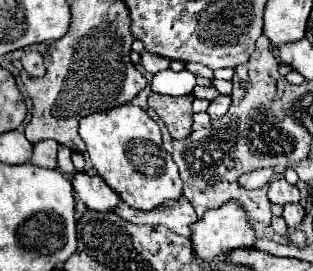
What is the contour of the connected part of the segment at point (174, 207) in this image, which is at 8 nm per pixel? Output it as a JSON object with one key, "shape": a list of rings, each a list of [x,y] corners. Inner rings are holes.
{"shape":[[[183,196],[179,200],[167,200],[147,214],[137,212],[135,208],[127,206],[125,202],[121,202],[121,206],[115,206],[115,210],[111,212],[133,224],[163,224],[181,236],[189,236],[189,224],[197,220],[193,206]]]}

